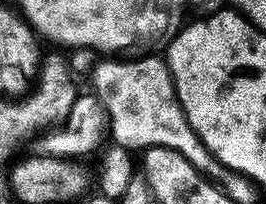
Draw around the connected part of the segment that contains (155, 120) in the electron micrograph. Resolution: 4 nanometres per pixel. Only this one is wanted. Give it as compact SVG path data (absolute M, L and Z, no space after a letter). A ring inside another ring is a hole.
M156 54L138 60L104 60L92 72L92 92L107 112L108 130L113 143L132 152L148 147L166 147L178 151L205 177L218 179L224 168L204 148L187 122L175 96L169 66Z

